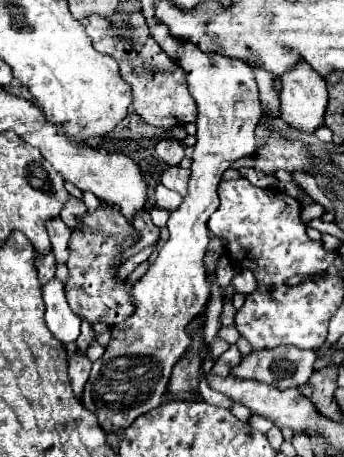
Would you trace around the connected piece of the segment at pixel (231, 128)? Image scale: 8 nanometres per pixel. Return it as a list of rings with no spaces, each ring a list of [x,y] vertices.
[[[158,23],[158,27],[150,27],[150,33],[166,55],[178,55],[178,65],[184,69],[190,95],[198,105],[198,143],[194,145],[192,155],[188,195],[168,219],[170,237],[150,265],[148,273],[132,289],[136,311],[126,321],[112,327],[112,339],[106,353],[92,365],[90,379],[84,387],[82,403],[98,415],[106,433],[128,427],[136,417],[168,403],[170,399],[168,381],[172,369],[190,347],[186,325],[204,311],[210,295],[204,255],[210,241],[208,219],[218,209],[216,189],[222,173],[234,161],[254,153],[254,129],[262,117],[258,105],[258,85],[250,67],[238,63],[238,59],[206,55],[196,47],[190,47],[190,43],[186,43],[186,47],[178,47],[162,23]]]

